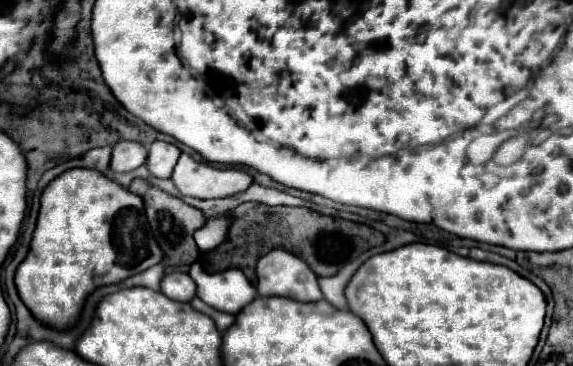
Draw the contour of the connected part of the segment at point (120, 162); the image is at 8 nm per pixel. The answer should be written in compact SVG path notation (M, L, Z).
M121 141L113 147L111 169L113 171L131 171L143 165L147 159L147 149L137 141Z

